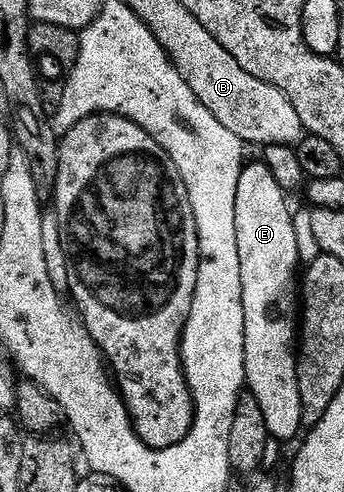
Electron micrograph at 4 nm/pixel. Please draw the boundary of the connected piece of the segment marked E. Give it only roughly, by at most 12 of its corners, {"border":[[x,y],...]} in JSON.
{"border":[[264,163],[235,191],[244,384],[302,432],[299,248]]}

